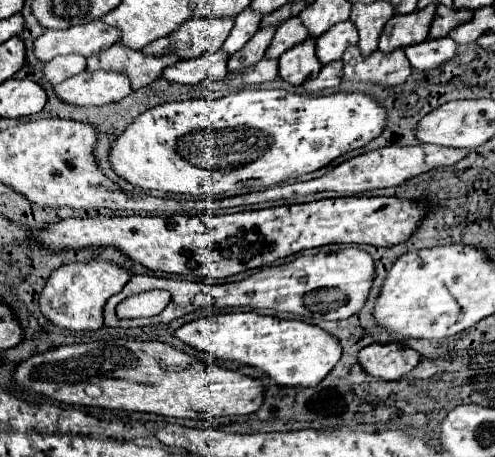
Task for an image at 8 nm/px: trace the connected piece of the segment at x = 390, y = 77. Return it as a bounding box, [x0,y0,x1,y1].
[345,48,411,88]

